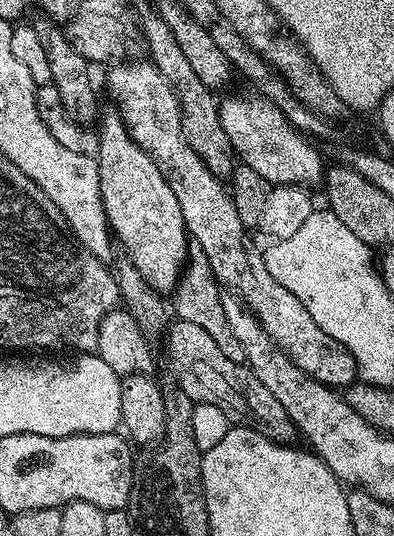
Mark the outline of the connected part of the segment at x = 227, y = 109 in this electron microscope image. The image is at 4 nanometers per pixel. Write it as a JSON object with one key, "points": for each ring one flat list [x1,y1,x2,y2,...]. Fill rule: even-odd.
{"points":[[221,97,221,126,231,139,231,147,240,164,251,167,270,186,320,186,327,168,321,162,321,153,306,134,301,133,266,97],[313,144,313,145,312,145]]}

